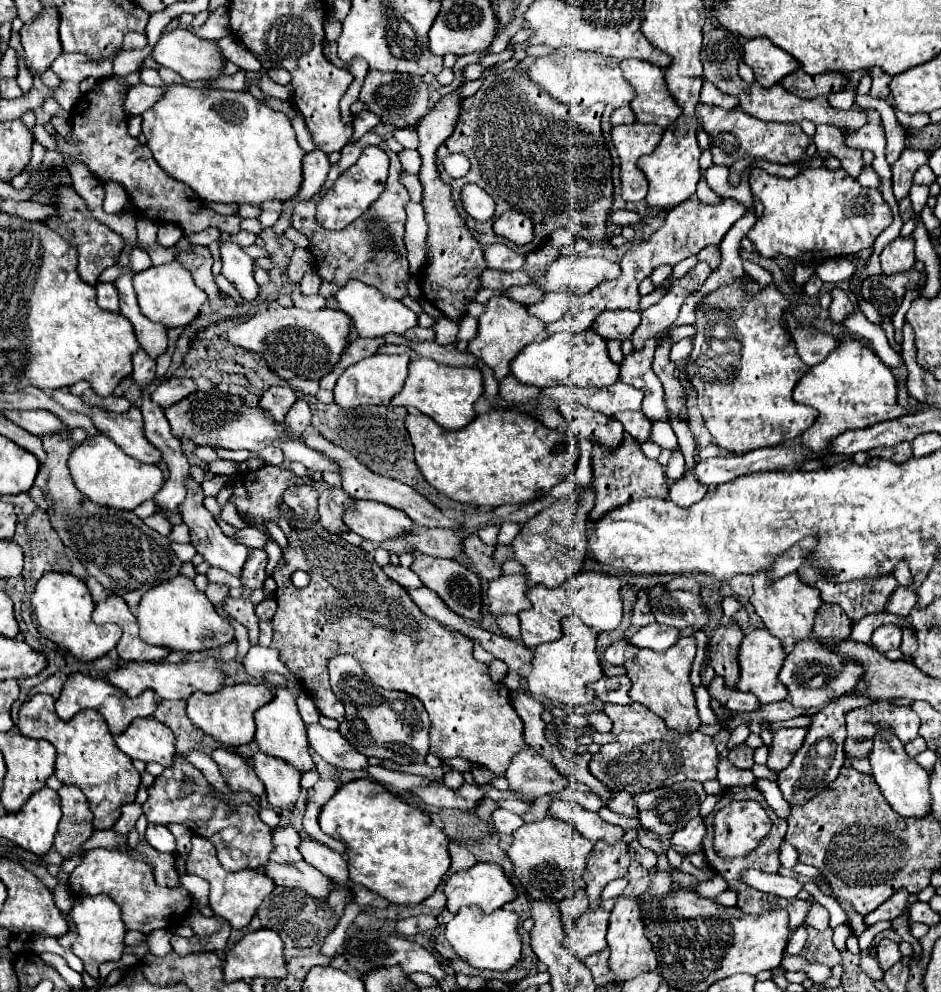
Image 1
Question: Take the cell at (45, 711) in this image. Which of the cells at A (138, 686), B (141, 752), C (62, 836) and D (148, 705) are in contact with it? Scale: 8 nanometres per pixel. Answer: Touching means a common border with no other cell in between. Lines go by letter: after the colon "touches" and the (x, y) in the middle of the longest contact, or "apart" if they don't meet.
A: apart
B: touches (121, 750)
C: touches (87, 799)
D: touches (79, 712)

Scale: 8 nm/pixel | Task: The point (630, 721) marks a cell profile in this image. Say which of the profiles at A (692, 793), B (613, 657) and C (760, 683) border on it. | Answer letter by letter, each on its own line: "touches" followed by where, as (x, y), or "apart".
A: touches (669, 785)
B: apart
C: apart

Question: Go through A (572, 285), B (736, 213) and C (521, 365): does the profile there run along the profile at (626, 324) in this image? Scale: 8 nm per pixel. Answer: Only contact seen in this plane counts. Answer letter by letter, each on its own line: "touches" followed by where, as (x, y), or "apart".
A: apart
B: touches (612, 310)
C: touches (599, 335)

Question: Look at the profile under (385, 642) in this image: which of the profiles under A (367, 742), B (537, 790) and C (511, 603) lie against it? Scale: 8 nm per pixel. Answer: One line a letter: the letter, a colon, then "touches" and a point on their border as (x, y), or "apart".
A: touches (379, 687)
B: touches (513, 758)
C: apart

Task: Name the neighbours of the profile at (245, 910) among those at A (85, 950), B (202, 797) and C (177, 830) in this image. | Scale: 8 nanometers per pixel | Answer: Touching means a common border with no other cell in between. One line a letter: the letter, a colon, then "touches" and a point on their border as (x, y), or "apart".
A: apart
B: touches (217, 856)
C: touches (191, 846)

